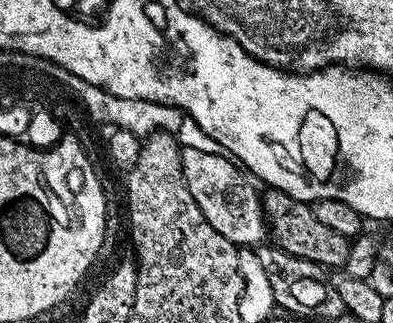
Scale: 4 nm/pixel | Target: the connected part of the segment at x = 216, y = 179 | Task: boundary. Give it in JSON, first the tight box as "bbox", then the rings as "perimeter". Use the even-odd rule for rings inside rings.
{"bbox":[182,145,268,249],"perimeter":[[[188,145],[182,147],[182,168],[184,169],[184,181],[188,185],[188,193],[192,193],[196,205],[200,205],[204,217],[208,217],[208,225],[212,225],[216,233],[228,237],[228,241],[232,241],[239,248],[254,249],[268,235],[259,188],[253,187],[255,184],[248,178],[247,172],[229,154],[214,151],[205,151],[202,147],[188,147]]]}

